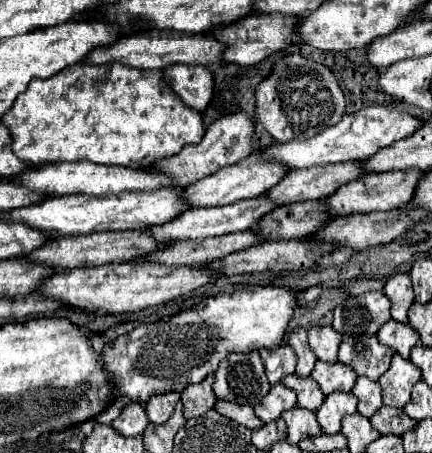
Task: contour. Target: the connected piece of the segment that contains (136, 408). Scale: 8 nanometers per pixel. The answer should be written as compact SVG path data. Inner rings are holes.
M128 403L122 413L112 421L112 427L124 437L136 437L144 433L148 423L150 421L144 413L144 407L140 403Z

